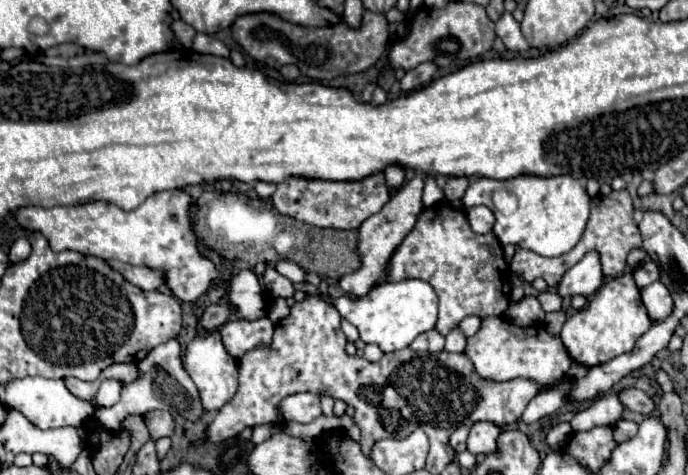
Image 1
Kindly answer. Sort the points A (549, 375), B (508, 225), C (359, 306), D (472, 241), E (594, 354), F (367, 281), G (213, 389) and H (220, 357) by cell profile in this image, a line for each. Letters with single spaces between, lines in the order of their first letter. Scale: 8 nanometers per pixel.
A
B
C
D
E
F
G H

